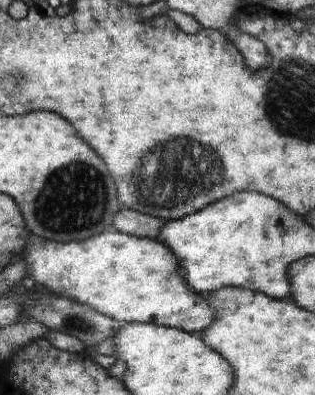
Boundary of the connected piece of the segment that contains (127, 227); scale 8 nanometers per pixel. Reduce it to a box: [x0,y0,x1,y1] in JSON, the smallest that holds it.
[112,208,166,240]

